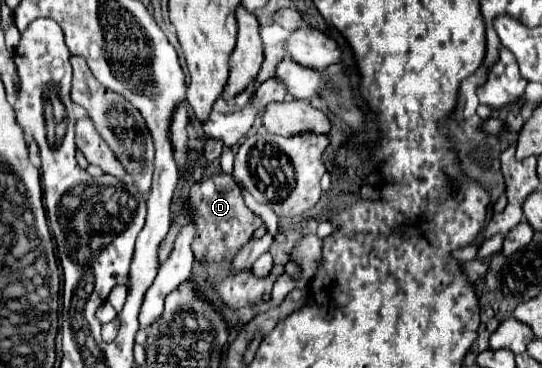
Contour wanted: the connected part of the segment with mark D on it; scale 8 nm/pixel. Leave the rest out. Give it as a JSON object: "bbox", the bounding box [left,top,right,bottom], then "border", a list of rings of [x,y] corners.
{"bbox":[158,173,284,309],"border":[[[216,173],[216,175],[202,177],[198,183],[192,185],[192,189],[188,193],[188,199],[186,199],[186,205],[190,205],[190,207],[186,207],[186,211],[178,211],[178,215],[172,217],[170,233],[160,243],[160,249],[158,249],[160,263],[164,263],[166,257],[172,253],[174,241],[176,241],[180,229],[184,225],[194,225],[196,227],[196,235],[194,235],[194,241],[192,241],[194,259],[198,263],[206,265],[206,275],[208,275],[206,281],[210,283],[212,291],[216,295],[220,295],[220,301],[226,307],[240,309],[240,307],[246,307],[250,303],[260,301],[264,293],[270,293],[276,277],[284,272],[284,265],[274,265],[266,279],[254,277],[250,273],[250,269],[244,269],[244,271],[238,271],[238,273],[230,271],[232,257],[240,251],[240,247],[244,243],[250,241],[252,231],[256,231],[262,225],[262,219],[244,205],[240,185],[226,173]]]}

